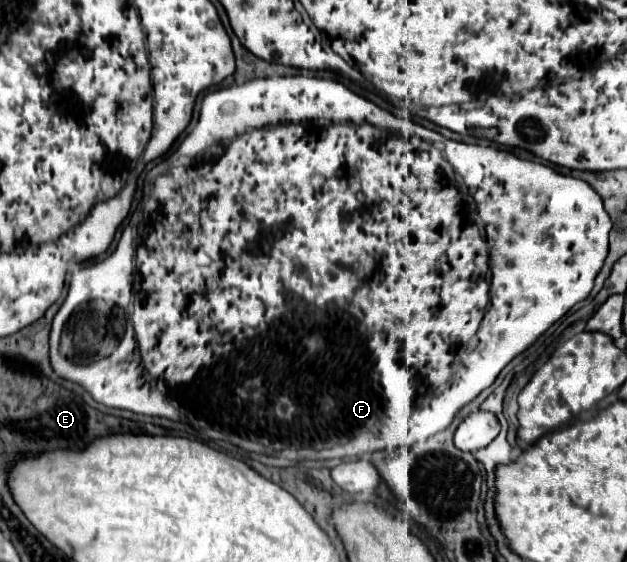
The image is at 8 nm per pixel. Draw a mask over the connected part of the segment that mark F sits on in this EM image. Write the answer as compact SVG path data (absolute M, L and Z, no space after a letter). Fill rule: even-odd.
M311 76L257 78L241 86L231 86L231 88L209 92L203 98L201 116L199 116L197 126L181 142L175 156L177 158L193 156L193 158L185 166L169 168L157 180L156 177L146 180L143 192L151 194L155 181L153 194L139 206L139 212L135 214L133 222L123 230L117 250L107 260L89 264L73 274L73 280L69 282L67 302L59 308L53 320L53 326L51 326L51 338L49 338L51 366L59 376L81 384L97 402L105 406L123 408L123 410L131 410L131 412L147 414L147 416L165 416L171 420L179 420L179 412L181 412L181 418L193 424L197 422L197 430L205 432L211 440L227 440L245 450L253 450L253 438L261 442L263 446L273 448L273 452L265 452L265 454L275 454L275 456L279 456L281 450L299 450L299 448L325 450L325 448L333 448L345 442L359 440L357 446L351 444L353 450L349 450L353 452L349 456L357 456L361 452L411 446L419 438L427 438L427 436L433 436L445 430L453 422L461 406L471 402L471 398L475 398L481 390L489 388L495 382L497 374L517 354L521 354L527 346L531 346L555 320L559 320L565 312L569 312L577 302L589 296L589 292L593 290L595 276L599 274L605 262L605 256L607 256L611 220L603 208L601 198L595 196L595 190L587 182L577 180L573 176L563 176L547 164L543 166L537 162L519 160L517 156L505 150L447 140L433 130L427 130L423 126L417 126L417 124L411 124L411 122L405 122L393 116L391 112L379 108L377 104L353 94L349 88L345 88L343 84L335 80L323 80L323 78L311 78ZM209 212L213 214L213 222L199 222L199 216L205 216L205 214L209 216ZM347 280L359 280L359 288L355 288L355 300L351 300L351 308L355 308L355 316L351 316L351 312L347 312L347 308L339 304L339 328L335 328L335 308L331 308L331 304L335 304L335 292L343 292L339 284L347 284ZM99 298L103 300L113 298L117 306L121 306L123 310L129 310L131 318L127 316L127 320L131 320L133 330L129 326L127 332L123 332L123 340L119 340L119 346L101 360L85 362L83 358L81 362L77 354L61 356L61 332L63 332L67 318L81 302L99 300ZM375 328L391 328L391 334L395 334L395 338L401 342L403 356L413 358L413 366L419 372L427 372L425 376L427 378L433 376L433 380L445 380L447 388L435 394L429 406L411 408L403 414L387 416L385 396L383 392L379 392L379 384L377 384L379 374L375 374L377 372L375 368L379 368L379 356L377 356L379 344L383 344L375 340ZM233 352L239 352L239 358L237 356L235 360L225 358L225 354L233 354ZM143 372L147 378L159 380L163 382L163 386L171 386L171 396L175 396L175 404L179 410L171 406L167 398L161 398L153 392L151 384L143 378Z

